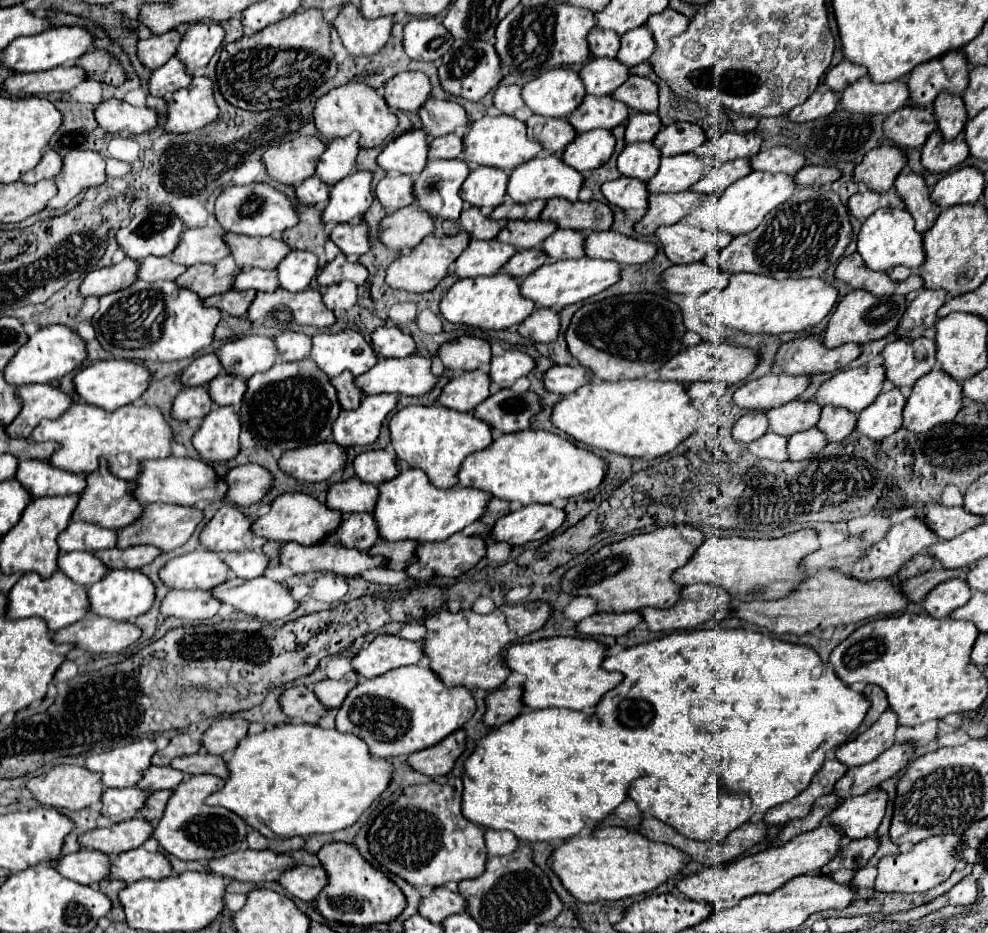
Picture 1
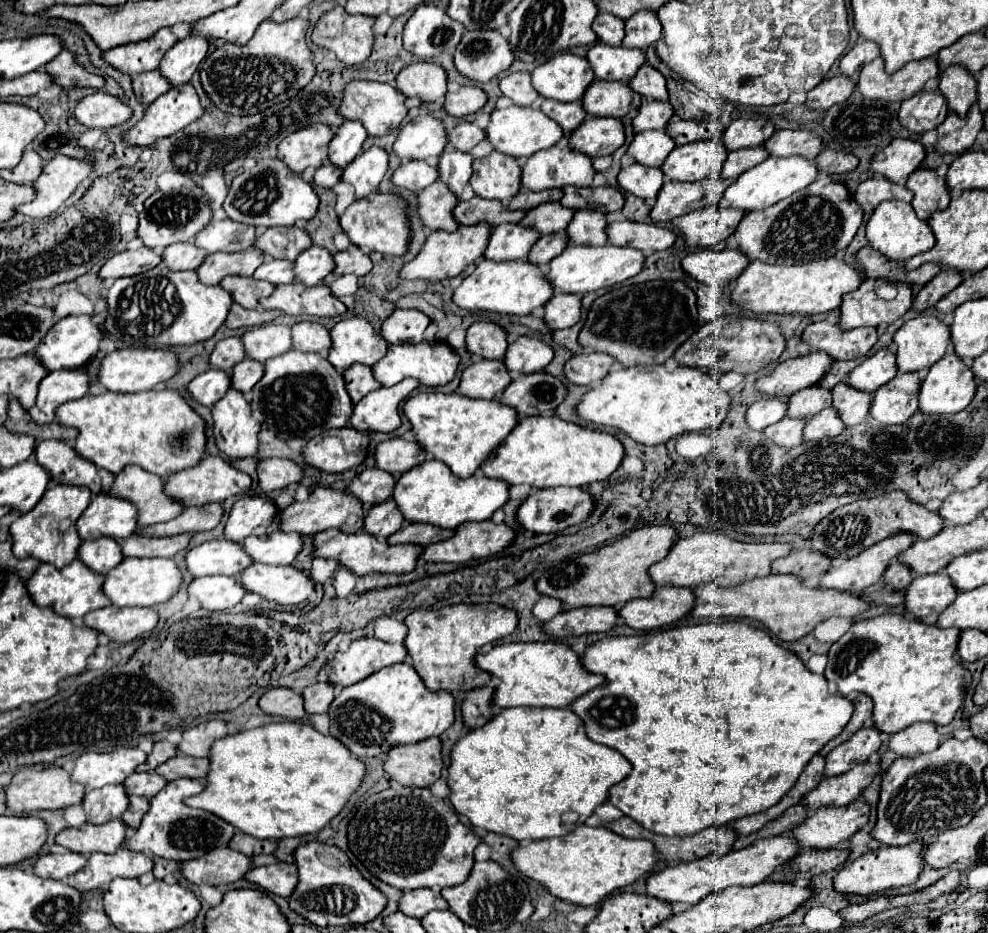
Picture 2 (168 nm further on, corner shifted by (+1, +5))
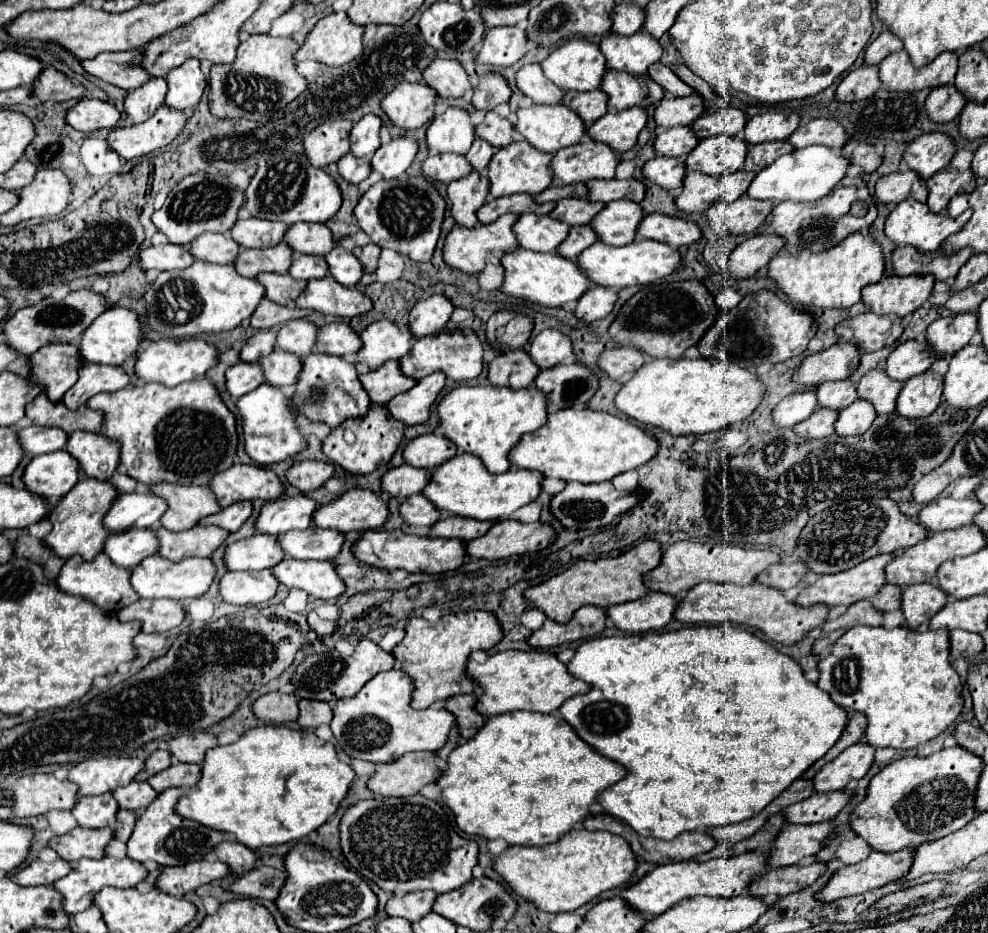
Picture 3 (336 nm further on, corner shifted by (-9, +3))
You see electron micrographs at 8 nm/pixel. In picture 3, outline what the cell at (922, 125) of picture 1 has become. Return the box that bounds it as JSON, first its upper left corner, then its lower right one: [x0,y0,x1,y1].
[925,85,965,123]

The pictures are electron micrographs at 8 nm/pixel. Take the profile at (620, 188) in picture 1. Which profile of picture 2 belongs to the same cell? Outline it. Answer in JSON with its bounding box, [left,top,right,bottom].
[619,165,665,199]

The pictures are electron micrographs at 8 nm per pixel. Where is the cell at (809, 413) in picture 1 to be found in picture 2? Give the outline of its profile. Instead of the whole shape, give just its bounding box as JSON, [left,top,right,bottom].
[787,385,831,419]

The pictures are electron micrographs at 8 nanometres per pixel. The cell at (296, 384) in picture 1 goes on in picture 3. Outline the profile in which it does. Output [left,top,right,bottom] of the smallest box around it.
[291,353,369,429]

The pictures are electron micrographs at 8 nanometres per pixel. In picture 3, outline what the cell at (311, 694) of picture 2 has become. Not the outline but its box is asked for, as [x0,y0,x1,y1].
[297,699,333,729]

